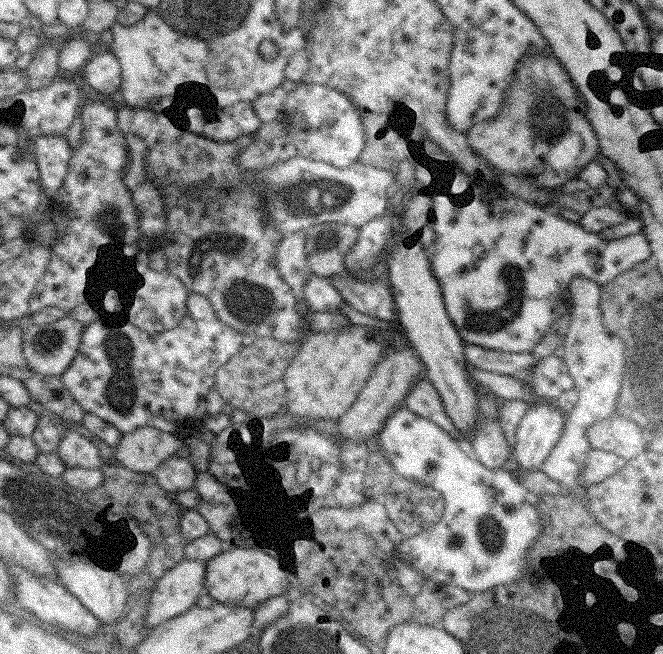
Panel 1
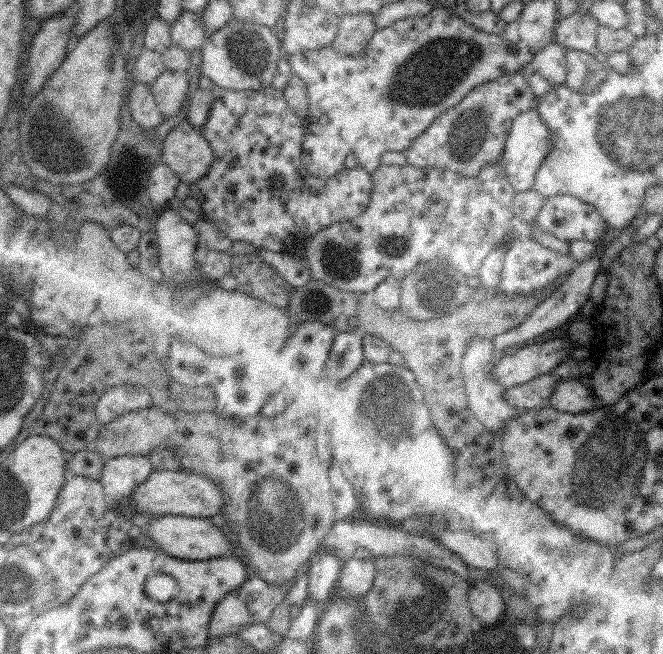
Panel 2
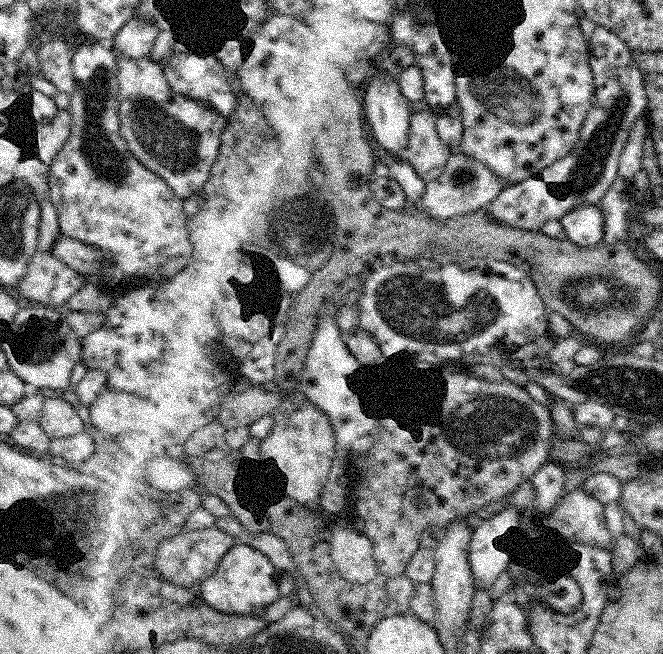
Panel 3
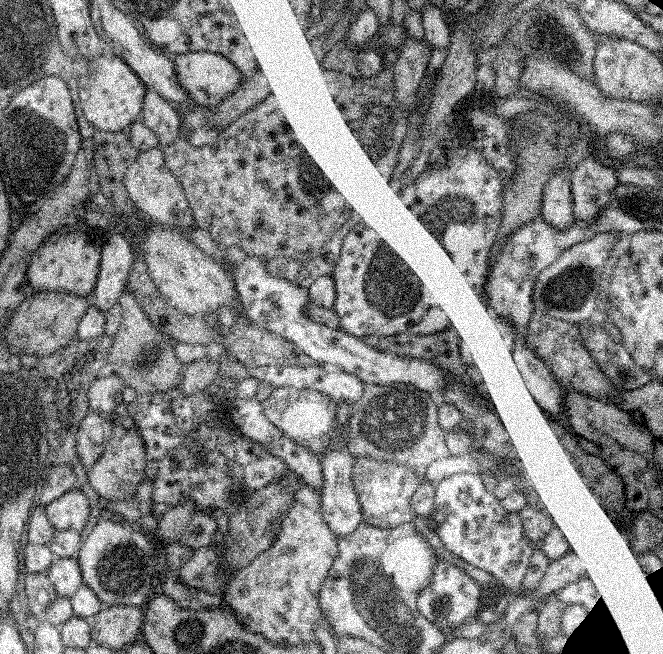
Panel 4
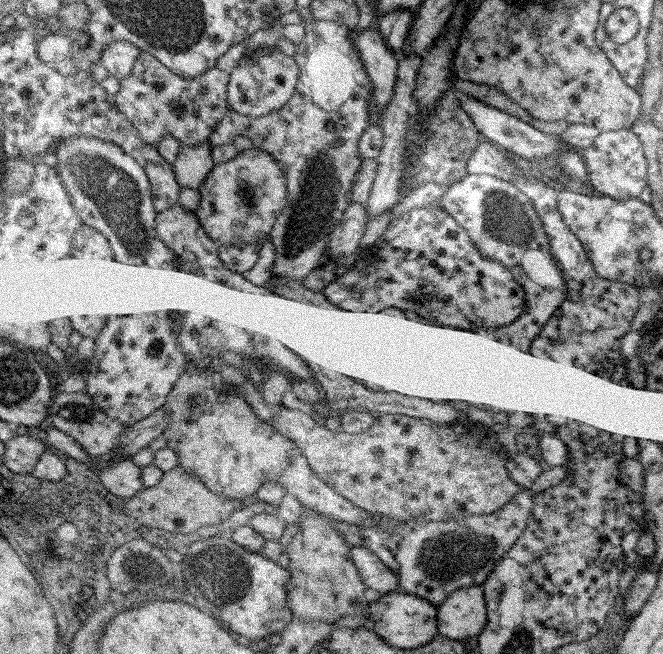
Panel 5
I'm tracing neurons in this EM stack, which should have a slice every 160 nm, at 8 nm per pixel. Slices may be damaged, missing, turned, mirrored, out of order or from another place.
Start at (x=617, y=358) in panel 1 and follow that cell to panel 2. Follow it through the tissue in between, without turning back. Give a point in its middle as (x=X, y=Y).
(x=357, y=576)

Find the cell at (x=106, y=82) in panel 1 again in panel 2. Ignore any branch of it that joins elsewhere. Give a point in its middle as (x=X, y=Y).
(x=551, y=62)

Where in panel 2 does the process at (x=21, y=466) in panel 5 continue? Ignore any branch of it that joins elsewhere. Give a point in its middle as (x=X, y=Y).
(x=168, y=89)

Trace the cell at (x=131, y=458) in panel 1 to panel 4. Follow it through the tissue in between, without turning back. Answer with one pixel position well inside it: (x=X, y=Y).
(x=114, y=475)

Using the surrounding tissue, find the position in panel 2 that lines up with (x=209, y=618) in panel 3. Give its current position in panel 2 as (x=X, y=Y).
(x=24, y=269)

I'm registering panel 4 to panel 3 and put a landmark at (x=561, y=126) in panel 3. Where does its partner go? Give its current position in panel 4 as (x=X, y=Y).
(x=653, y=249)

